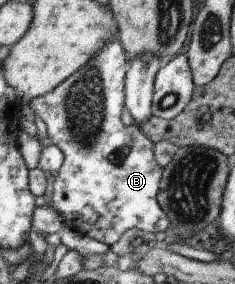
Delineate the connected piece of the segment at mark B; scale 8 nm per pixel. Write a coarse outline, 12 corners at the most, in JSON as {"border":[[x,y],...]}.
{"border":[[118,38],[25,107],[65,226],[163,232],[154,144],[121,122]]}

